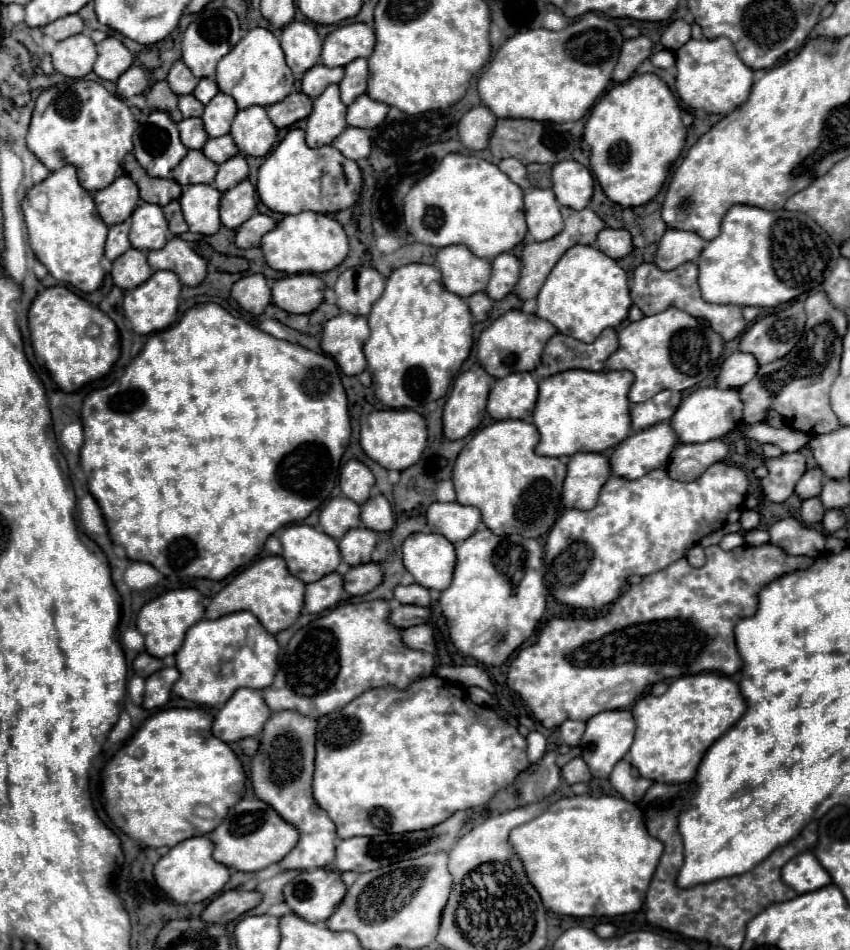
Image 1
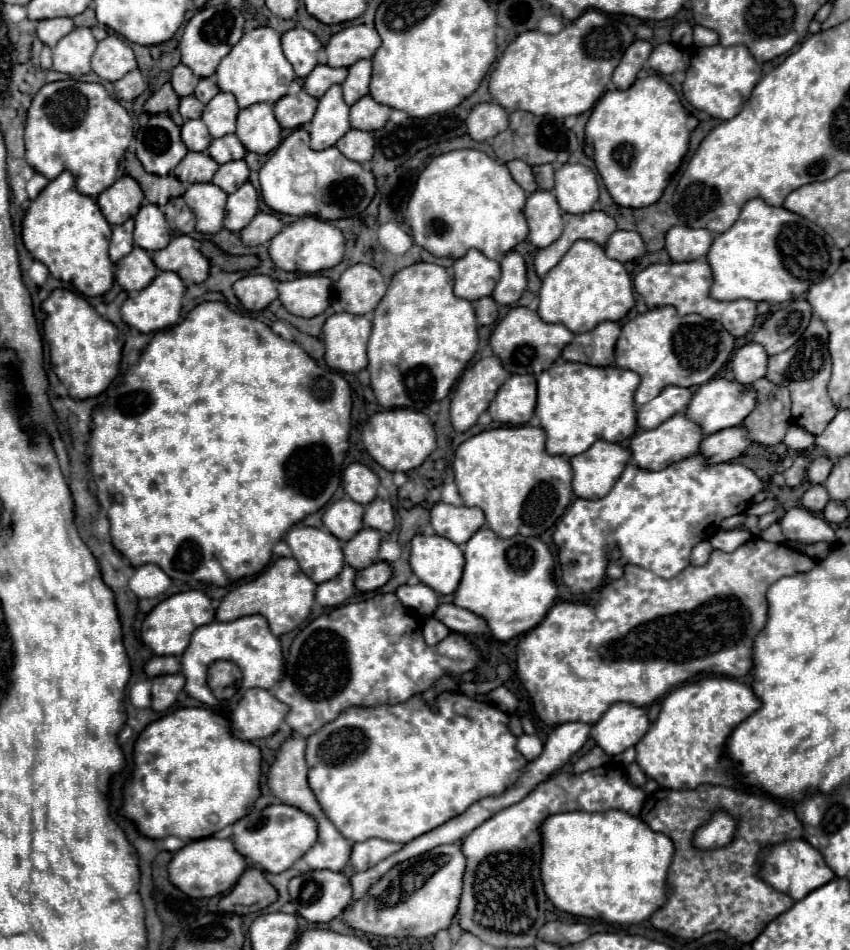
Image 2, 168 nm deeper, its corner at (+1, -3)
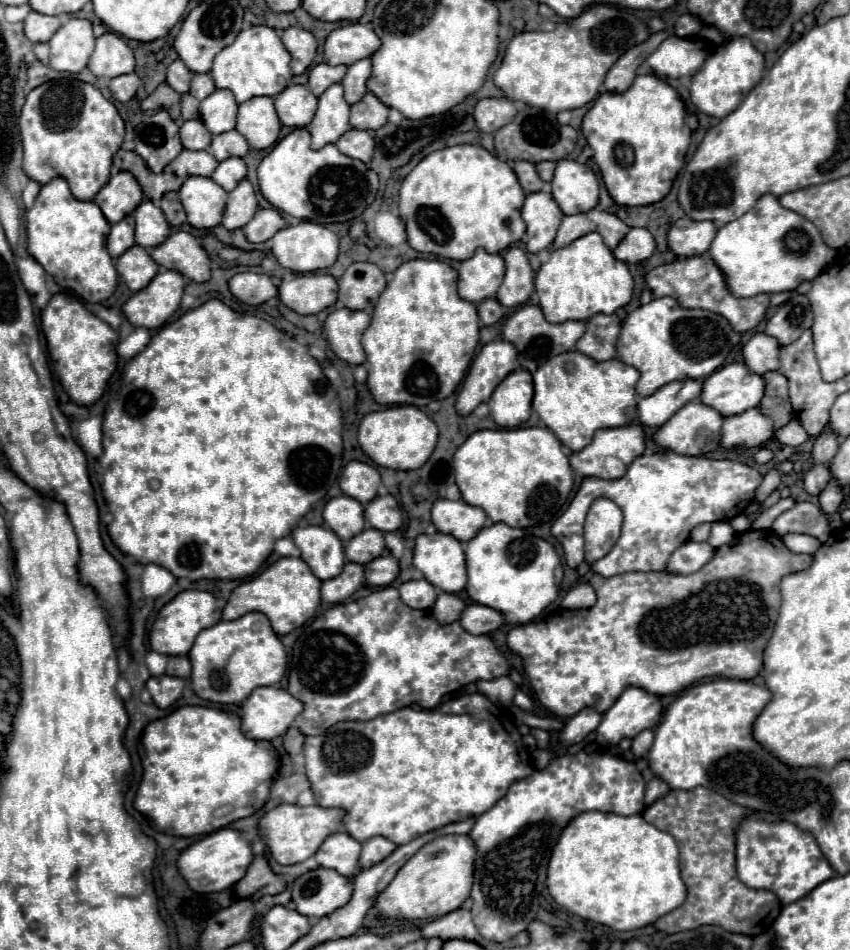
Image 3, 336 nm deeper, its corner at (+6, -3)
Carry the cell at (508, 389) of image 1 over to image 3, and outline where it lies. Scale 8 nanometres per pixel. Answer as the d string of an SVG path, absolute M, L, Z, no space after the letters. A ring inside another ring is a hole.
M529 370L511 372L491 394L489 414L503 428L517 428L531 416L533 378Z

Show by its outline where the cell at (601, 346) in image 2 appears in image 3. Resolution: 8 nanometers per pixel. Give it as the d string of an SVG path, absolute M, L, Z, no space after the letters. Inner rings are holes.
M595 314L587 322L587 332L577 342L575 348L595 360L615 358L619 332L621 332L621 320L617 314Z

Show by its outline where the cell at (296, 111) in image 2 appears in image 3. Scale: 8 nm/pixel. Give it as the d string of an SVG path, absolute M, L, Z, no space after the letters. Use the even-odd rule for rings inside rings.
M291 84L275 96L275 108L279 120L285 126L303 128L313 120L313 114L317 110L317 96L307 86Z

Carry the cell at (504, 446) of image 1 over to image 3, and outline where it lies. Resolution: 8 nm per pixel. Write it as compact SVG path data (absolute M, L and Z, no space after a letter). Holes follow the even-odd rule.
M549 428L477 430L453 456L455 480L467 504L479 506L493 522L531 528L553 522L571 494L569 456Z

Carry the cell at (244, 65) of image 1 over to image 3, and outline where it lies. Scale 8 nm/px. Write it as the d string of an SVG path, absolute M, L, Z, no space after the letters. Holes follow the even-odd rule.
M251 26L241 30L231 46L221 50L213 62L211 76L217 88L229 88L235 100L241 104L253 96L277 96L291 84L291 54L283 46L281 38L269 26Z

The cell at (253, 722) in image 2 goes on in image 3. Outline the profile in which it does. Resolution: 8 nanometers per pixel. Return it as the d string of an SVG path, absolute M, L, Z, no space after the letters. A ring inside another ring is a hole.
M263 686L243 702L243 734L253 740L273 740L289 730L303 704L287 690Z

